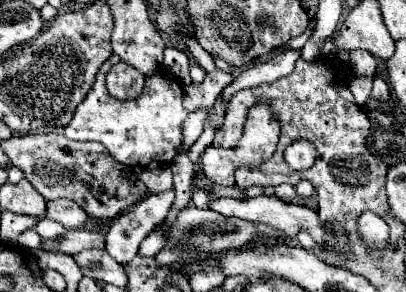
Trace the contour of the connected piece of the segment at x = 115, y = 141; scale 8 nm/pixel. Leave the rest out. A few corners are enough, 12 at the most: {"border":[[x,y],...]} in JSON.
{"border":[[106,73],[66,127],[128,167],[170,165],[180,151],[182,85],[146,77],[138,99],[108,95]]}

